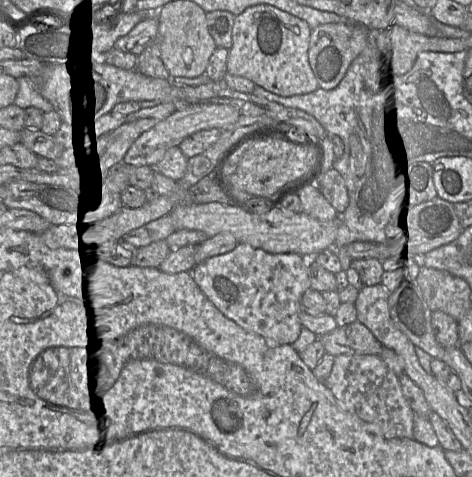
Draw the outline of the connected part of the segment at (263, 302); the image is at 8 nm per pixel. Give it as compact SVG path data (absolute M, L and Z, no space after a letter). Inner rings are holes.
M239 243L233 250L210 257L195 265L191 275L208 300L227 318L248 332L265 338L269 347L292 344L300 335L301 297L310 288L308 258L296 253L272 254L249 244Z

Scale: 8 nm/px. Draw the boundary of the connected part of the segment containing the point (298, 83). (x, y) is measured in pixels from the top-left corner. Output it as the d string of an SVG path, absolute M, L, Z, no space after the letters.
M274 6L248 7L235 16L227 72L248 78L255 85L282 97L314 92L319 85L308 60L311 31L306 21Z

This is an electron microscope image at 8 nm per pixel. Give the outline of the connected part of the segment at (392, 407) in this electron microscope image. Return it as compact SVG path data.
M340 354L325 382L338 402L386 439L413 438L414 411L403 396L398 376L378 355Z

